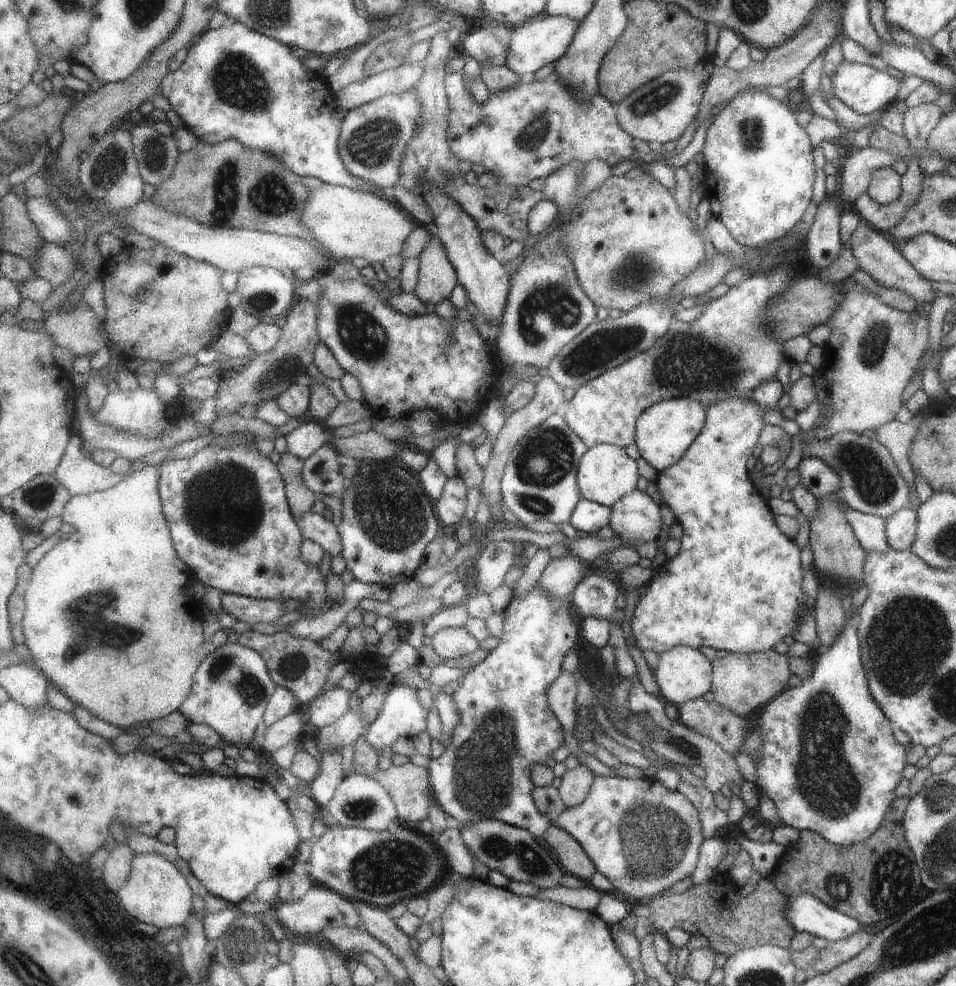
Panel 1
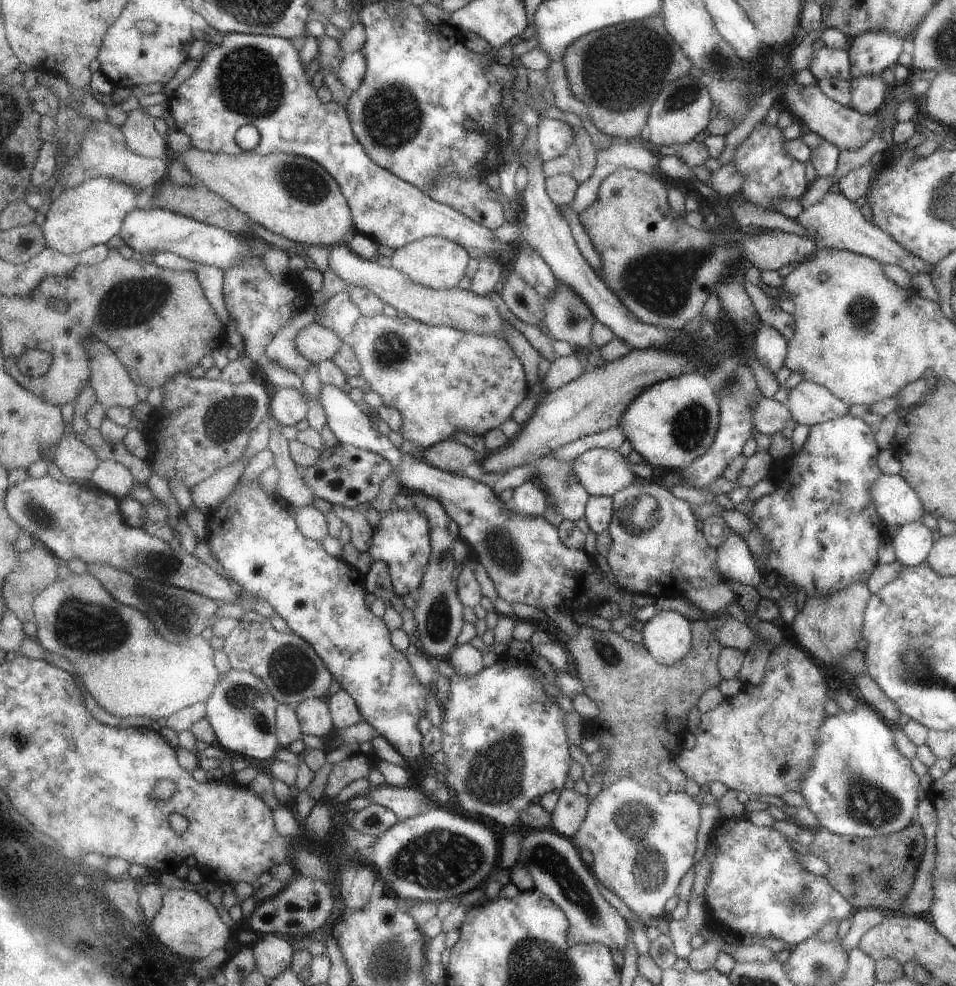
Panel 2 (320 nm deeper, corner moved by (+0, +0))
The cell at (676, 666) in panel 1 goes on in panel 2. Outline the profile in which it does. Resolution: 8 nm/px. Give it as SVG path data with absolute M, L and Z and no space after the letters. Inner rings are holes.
M662 610L649 619L641 630L642 642L661 663L674 665L692 651L692 622L676 611Z

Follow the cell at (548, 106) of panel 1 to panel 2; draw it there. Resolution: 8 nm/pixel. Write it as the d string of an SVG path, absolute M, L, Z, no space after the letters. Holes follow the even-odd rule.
M545 118L538 122L538 154L544 161L565 155L571 142L572 127L565 121Z

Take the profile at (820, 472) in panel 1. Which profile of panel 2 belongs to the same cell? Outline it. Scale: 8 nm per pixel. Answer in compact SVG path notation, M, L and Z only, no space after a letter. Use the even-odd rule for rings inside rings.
M882 474L870 487L875 512L885 526L922 523L923 505L916 492L898 475Z

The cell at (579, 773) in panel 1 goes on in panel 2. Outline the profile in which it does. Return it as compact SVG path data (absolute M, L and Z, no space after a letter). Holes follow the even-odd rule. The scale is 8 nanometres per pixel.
M562 790L560 802L552 814L552 826L560 835L572 839L585 822L590 807L587 795L577 794L575 790Z

